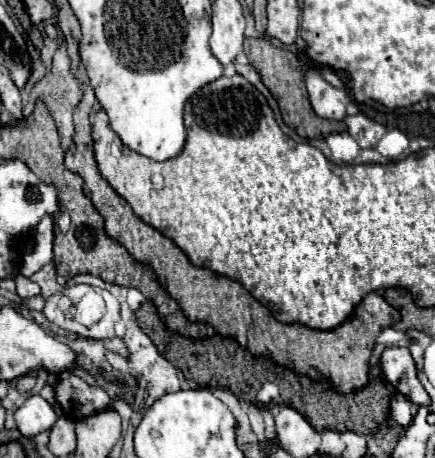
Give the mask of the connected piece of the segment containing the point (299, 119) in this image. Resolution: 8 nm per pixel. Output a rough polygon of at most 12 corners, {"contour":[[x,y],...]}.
{"contour":[[248,40],[250,64],[302,138],[332,124],[314,114],[300,60],[268,40]]}

